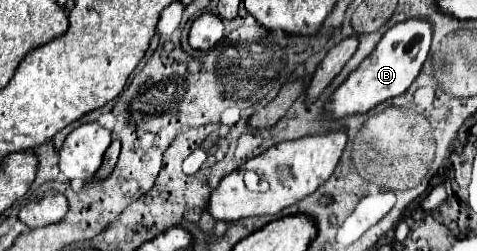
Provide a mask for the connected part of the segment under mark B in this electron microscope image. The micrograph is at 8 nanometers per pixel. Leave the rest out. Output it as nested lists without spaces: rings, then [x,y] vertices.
[[[407,19],[405,23],[397,23],[393,25],[379,41],[379,45],[375,47],[375,51],[349,75],[349,79],[333,93],[331,103],[325,107],[329,111],[331,117],[341,119],[345,115],[353,115],[353,113],[365,113],[369,109],[373,109],[375,105],[383,103],[385,99],[397,97],[401,93],[405,93],[409,89],[409,85],[415,81],[415,77],[421,73],[421,67],[427,59],[429,53],[429,45],[431,45],[431,37],[433,37],[433,25],[427,19]]]

